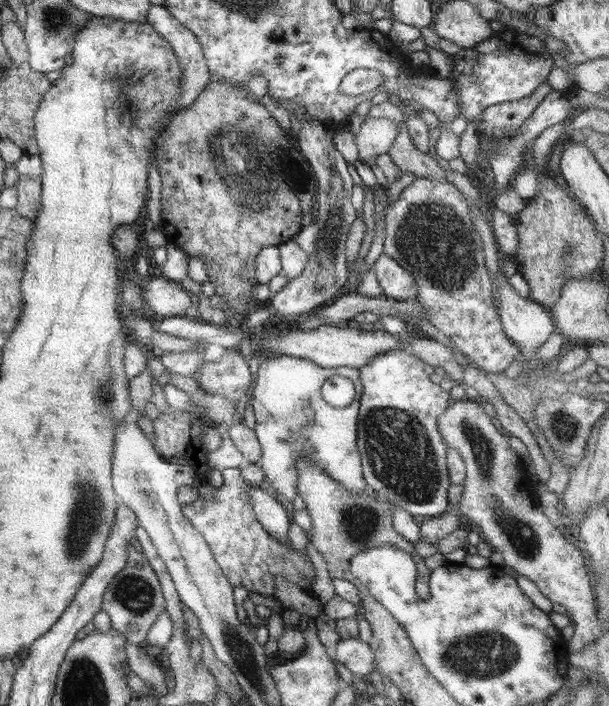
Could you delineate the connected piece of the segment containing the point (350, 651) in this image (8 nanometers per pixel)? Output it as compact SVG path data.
M340 639L338 644L334 644L329 649L333 660L344 664L356 679L366 679L370 673L376 671L374 666L374 652L369 643L362 642L360 639Z

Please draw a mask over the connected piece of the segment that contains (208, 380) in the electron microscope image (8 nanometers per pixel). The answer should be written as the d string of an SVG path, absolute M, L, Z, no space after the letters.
M234 347L228 349L220 358L206 361L198 377L198 386L206 395L218 395L230 400L235 408L252 382L252 372L247 357Z

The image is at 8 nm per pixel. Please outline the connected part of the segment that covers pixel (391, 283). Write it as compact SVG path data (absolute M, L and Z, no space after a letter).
M382 253L373 266L384 296L397 301L412 301L416 297L416 278L396 260Z

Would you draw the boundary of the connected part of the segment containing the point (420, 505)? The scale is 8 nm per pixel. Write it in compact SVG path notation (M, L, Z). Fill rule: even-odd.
M392 349L378 354L370 362L358 367L362 382L359 399L358 439L363 476L372 490L392 505L398 505L414 516L425 518L440 516L451 505L448 489L451 485L447 467L448 446L440 435L439 418L451 406L449 391L432 382L424 371L424 361L402 349Z

